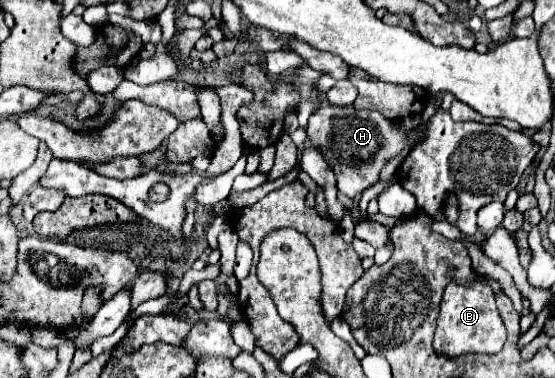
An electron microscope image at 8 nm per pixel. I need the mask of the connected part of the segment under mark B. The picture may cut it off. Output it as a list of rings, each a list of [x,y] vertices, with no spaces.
[[[476,275],[476,283],[472,287],[462,287],[452,281],[446,287],[440,303],[434,349],[452,357],[466,353],[498,353],[504,347],[504,341],[506,329],[496,309],[494,291],[480,281],[480,275]]]

